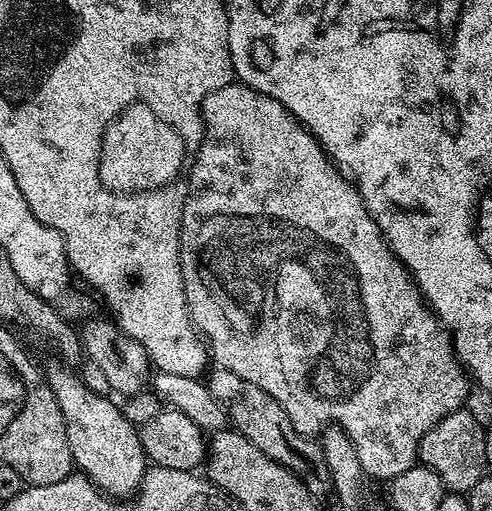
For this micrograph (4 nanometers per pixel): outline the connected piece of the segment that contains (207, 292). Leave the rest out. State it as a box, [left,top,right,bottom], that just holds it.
[180,81,472,481]

